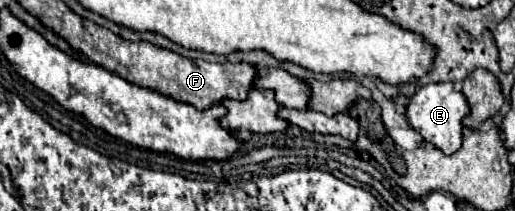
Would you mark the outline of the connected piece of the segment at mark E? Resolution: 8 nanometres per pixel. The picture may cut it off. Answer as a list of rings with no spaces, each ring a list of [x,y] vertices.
[[[451,81],[447,83],[429,83],[415,91],[415,95],[407,103],[407,119],[413,129],[417,129],[425,141],[433,143],[443,153],[451,155],[461,147],[461,119],[469,113],[467,99],[461,91],[455,89]]]

